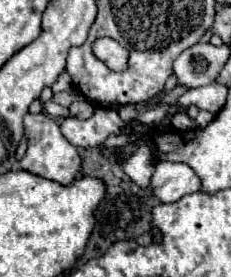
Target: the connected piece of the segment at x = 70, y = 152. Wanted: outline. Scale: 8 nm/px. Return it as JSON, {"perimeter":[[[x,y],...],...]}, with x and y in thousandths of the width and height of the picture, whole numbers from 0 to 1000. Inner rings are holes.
{"perimeter":[[[113,412],[104,419],[104,477],[113,477],[113,498],[121,498],[121,542],[113,542],[104,570],[87,578],[87,606],[121,614],[156,635],[234,650],[268,671],[303,671],[329,650],[329,628],[346,621],[355,570],[338,556],[329,527],[312,527],[268,491],[242,433],[216,426],[216,419],[190,419],[190,412]]]}

